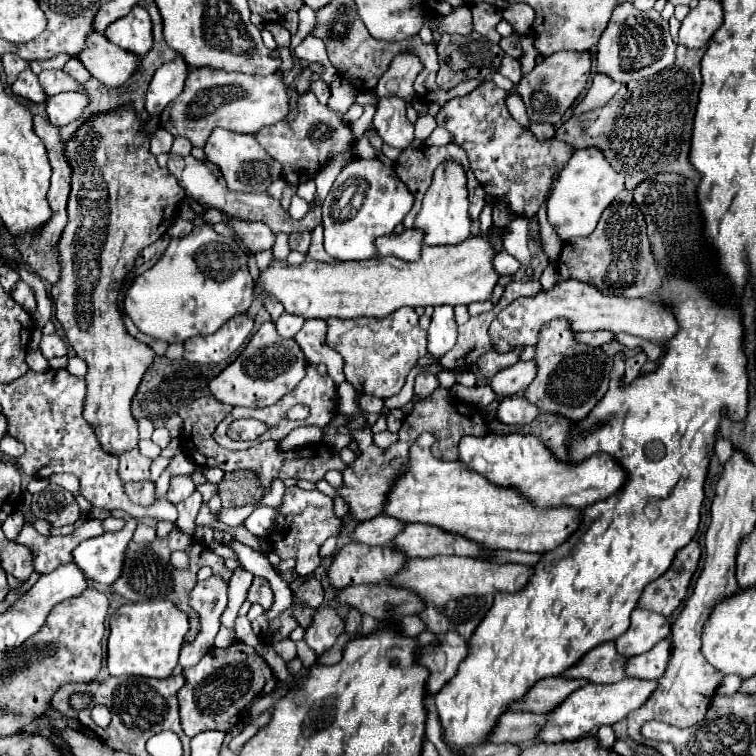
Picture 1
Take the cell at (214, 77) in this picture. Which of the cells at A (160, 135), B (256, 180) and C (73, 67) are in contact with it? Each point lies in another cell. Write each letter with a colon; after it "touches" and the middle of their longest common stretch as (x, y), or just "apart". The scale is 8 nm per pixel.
A: touches (170, 132)
B: touches (228, 130)
C: apart

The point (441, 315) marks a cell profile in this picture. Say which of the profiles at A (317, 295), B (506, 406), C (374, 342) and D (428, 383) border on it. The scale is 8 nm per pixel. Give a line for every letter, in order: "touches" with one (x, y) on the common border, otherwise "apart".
A: touches (444, 304)
B: apart
C: touches (427, 341)
D: apart

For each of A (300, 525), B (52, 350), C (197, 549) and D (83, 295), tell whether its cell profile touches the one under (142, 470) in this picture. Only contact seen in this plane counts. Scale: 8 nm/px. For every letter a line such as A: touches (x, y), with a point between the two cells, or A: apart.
A: apart
B: apart
C: apart
D: touches (127, 450)

